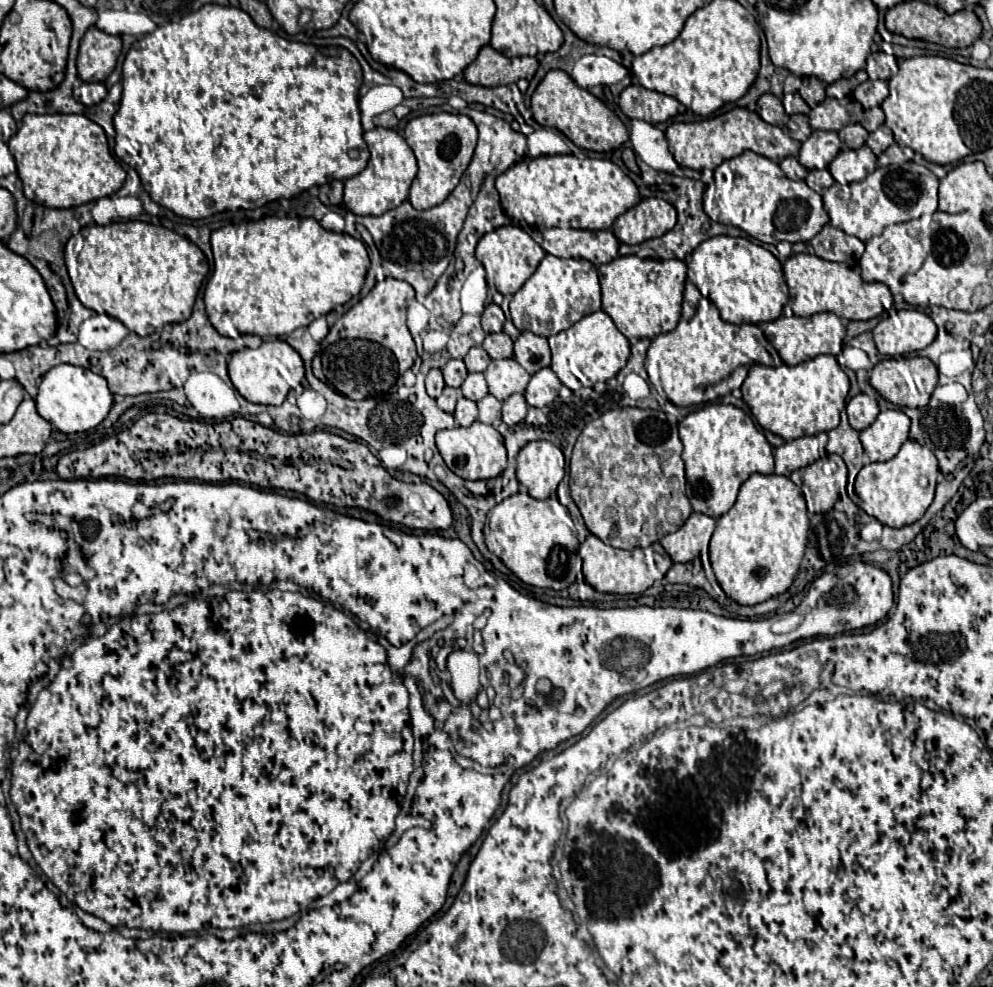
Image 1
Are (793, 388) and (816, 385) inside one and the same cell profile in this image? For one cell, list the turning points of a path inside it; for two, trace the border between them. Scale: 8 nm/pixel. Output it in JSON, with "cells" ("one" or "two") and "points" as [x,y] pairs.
{"cells":"one","points":[[811,385]]}

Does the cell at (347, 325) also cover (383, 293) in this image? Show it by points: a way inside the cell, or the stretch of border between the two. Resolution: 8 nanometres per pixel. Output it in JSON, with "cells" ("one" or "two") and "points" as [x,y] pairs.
{"cells":"one","points":[[369,312]]}

